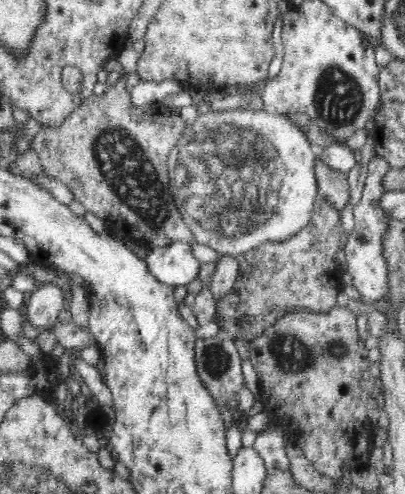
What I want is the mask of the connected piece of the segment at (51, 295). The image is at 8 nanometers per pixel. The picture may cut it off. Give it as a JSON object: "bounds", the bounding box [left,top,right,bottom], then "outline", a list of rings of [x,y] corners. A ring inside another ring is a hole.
{"bounds":[22,285,64,332],"outline":[[[47,285],[31,293],[28,300],[27,311],[22,313],[24,323],[28,323],[39,332],[54,327],[57,316],[64,309],[62,291],[54,285]]]}

